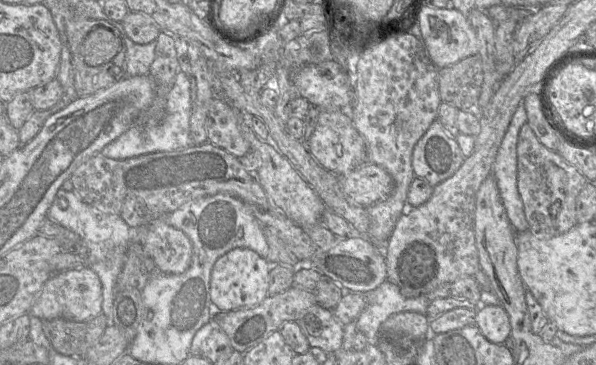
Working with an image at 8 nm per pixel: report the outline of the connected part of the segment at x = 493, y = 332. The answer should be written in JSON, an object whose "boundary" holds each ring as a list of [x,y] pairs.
{"boundary":[[[481,305],[476,312],[475,325],[495,344],[505,344],[511,334],[509,316],[502,305]]]}

